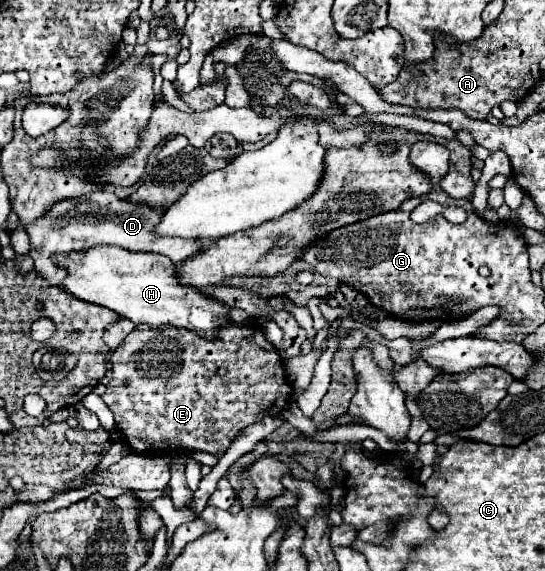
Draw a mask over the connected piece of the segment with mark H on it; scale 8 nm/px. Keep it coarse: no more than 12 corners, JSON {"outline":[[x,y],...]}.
{"outline":[[57,253],[59,285],[133,323],[215,337],[223,303],[157,253]]}

